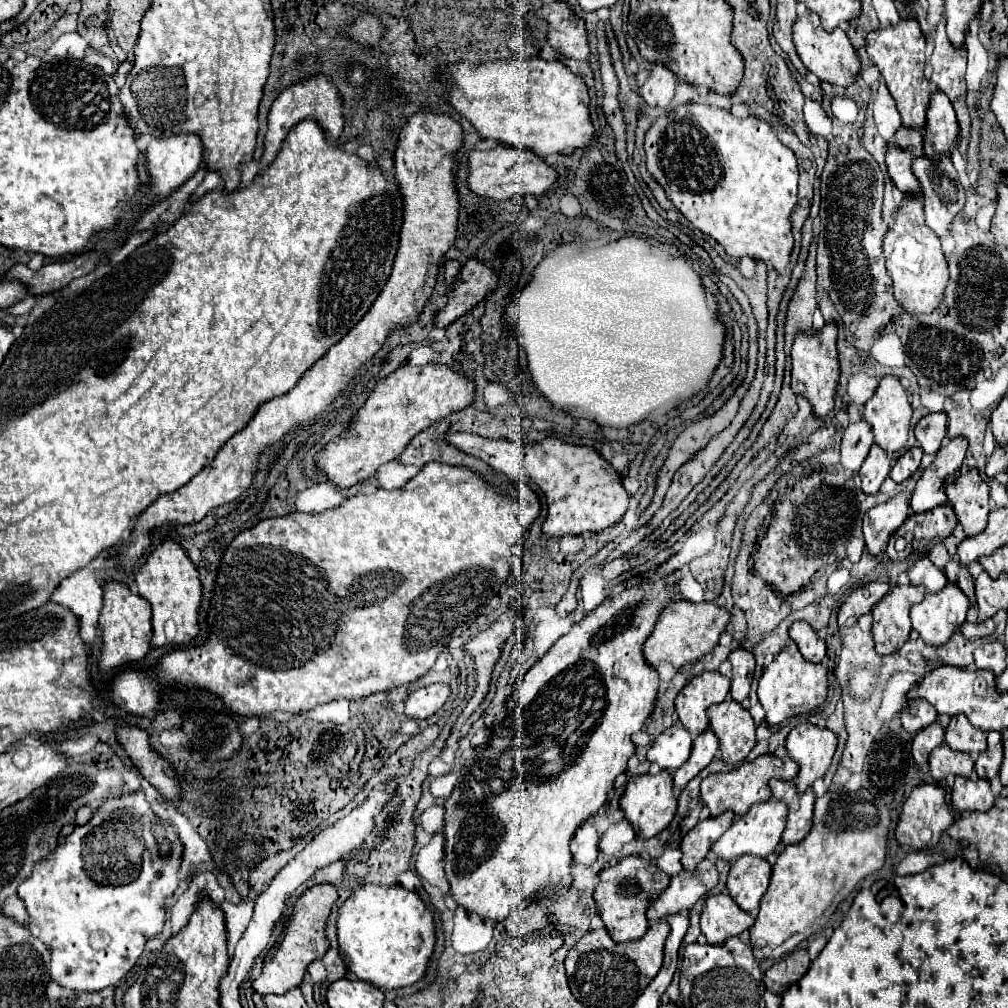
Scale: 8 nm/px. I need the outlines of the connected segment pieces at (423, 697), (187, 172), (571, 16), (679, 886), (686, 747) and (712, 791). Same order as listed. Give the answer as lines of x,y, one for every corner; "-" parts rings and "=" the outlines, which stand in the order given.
449,685
419,687
407,697
403,713
411,719
427,719
445,705
449,693
=
177,133
167,139
153,137
147,147
145,157
147,157
147,169
151,175
151,183
153,183
151,197
161,201
169,193
173,193
175,187
183,185
199,169
199,165
203,161
203,143
197,133
=
553,1
551,5
543,5
537,11
539,17
549,21
549,45
571,59
587,59
589,57
589,41
585,21
575,15
575,11
563,3
=
701,861
693,871
681,871
671,877
667,891
659,895
659,899
647,911
647,919
665,921
669,915
683,913
687,915
691,907
707,895
719,883
717,867
711,861
=
673,725
655,737
651,749
647,751
647,759
665,771
675,771
689,759
691,743
693,737
683,727
=
761,755
753,761
747,761
739,765
737,769
729,773
713,773
701,781
701,799
703,805
709,807
711,817
717,817
725,811
733,811
735,815
745,815
753,805
765,803
771,799
769,791
769,779
781,779
781,781
793,781
799,771
799,765
789,757
777,757
777,755

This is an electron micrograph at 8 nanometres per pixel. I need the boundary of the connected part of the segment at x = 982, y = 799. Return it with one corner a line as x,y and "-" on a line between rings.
957,777
951,789
951,805
957,813
961,811
985,811
991,809
995,797
989,789
989,781

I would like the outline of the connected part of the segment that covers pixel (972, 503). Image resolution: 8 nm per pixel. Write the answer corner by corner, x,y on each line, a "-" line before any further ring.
977,469
963,473
955,485
947,485
947,497
967,537
979,535
987,527
989,487

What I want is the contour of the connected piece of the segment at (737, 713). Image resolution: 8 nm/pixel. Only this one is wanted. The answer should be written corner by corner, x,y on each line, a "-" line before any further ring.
723,701
707,709
709,725
719,737
721,759
725,763
743,761
755,747
755,721
747,709
735,701

